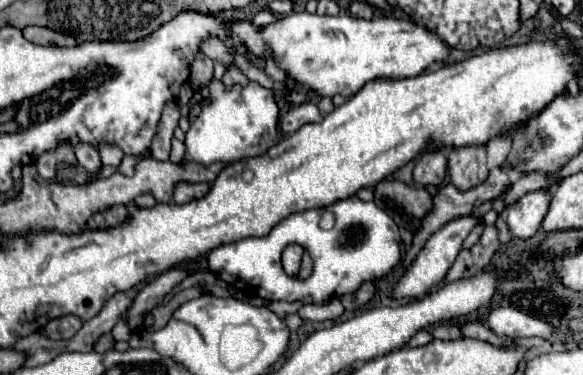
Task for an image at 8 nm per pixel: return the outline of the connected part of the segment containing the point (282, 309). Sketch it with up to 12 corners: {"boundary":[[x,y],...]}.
{"boundary":[[271,301],[267,308],[284,320],[296,313],[300,301]]}

